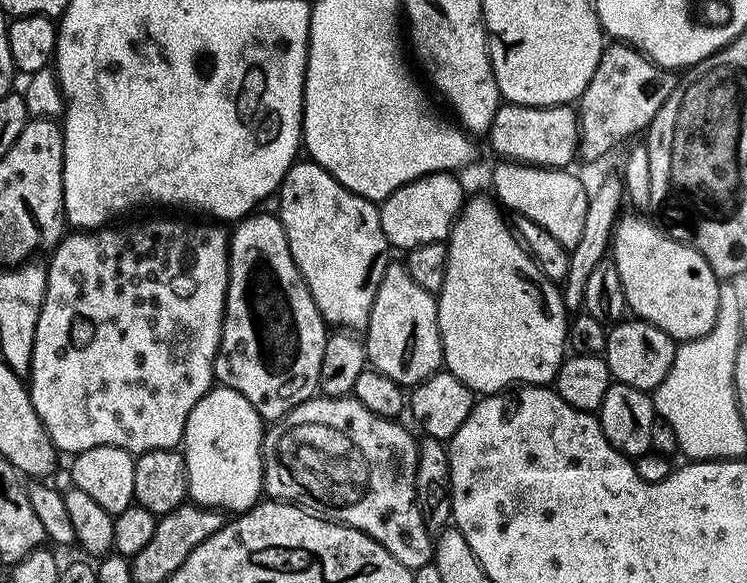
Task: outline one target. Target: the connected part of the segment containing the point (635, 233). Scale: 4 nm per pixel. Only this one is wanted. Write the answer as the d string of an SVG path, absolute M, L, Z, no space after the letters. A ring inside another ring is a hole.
M624 214L612 233L610 260L622 278L624 303L633 317L658 326L677 342L697 340L714 326L721 281L706 258L683 240L675 240L667 231L659 232L640 216Z

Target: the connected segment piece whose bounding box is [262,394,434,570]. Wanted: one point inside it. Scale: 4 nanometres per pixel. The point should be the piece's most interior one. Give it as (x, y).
(362, 473)

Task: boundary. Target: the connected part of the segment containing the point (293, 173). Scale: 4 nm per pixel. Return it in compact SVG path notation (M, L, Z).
M302 160L293 163L278 189L278 215L290 242L290 254L329 325L340 330L367 329L376 291L390 263L380 209L343 188L321 164Z

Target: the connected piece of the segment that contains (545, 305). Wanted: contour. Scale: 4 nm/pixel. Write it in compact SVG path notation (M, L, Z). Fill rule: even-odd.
M491 195L476 196L465 199L460 215L452 223L452 233L446 241L448 257L446 258L446 282L442 282L442 290L436 296L438 310L438 330L444 351L443 367L454 374L454 378L462 381L473 394L500 394L509 386L548 386L555 381L556 372L566 359L566 345L568 343L568 322L570 313L564 307L564 299L560 296L560 288L552 283L550 278L540 269L539 262L528 253L519 236L504 221L505 213L501 205Z

